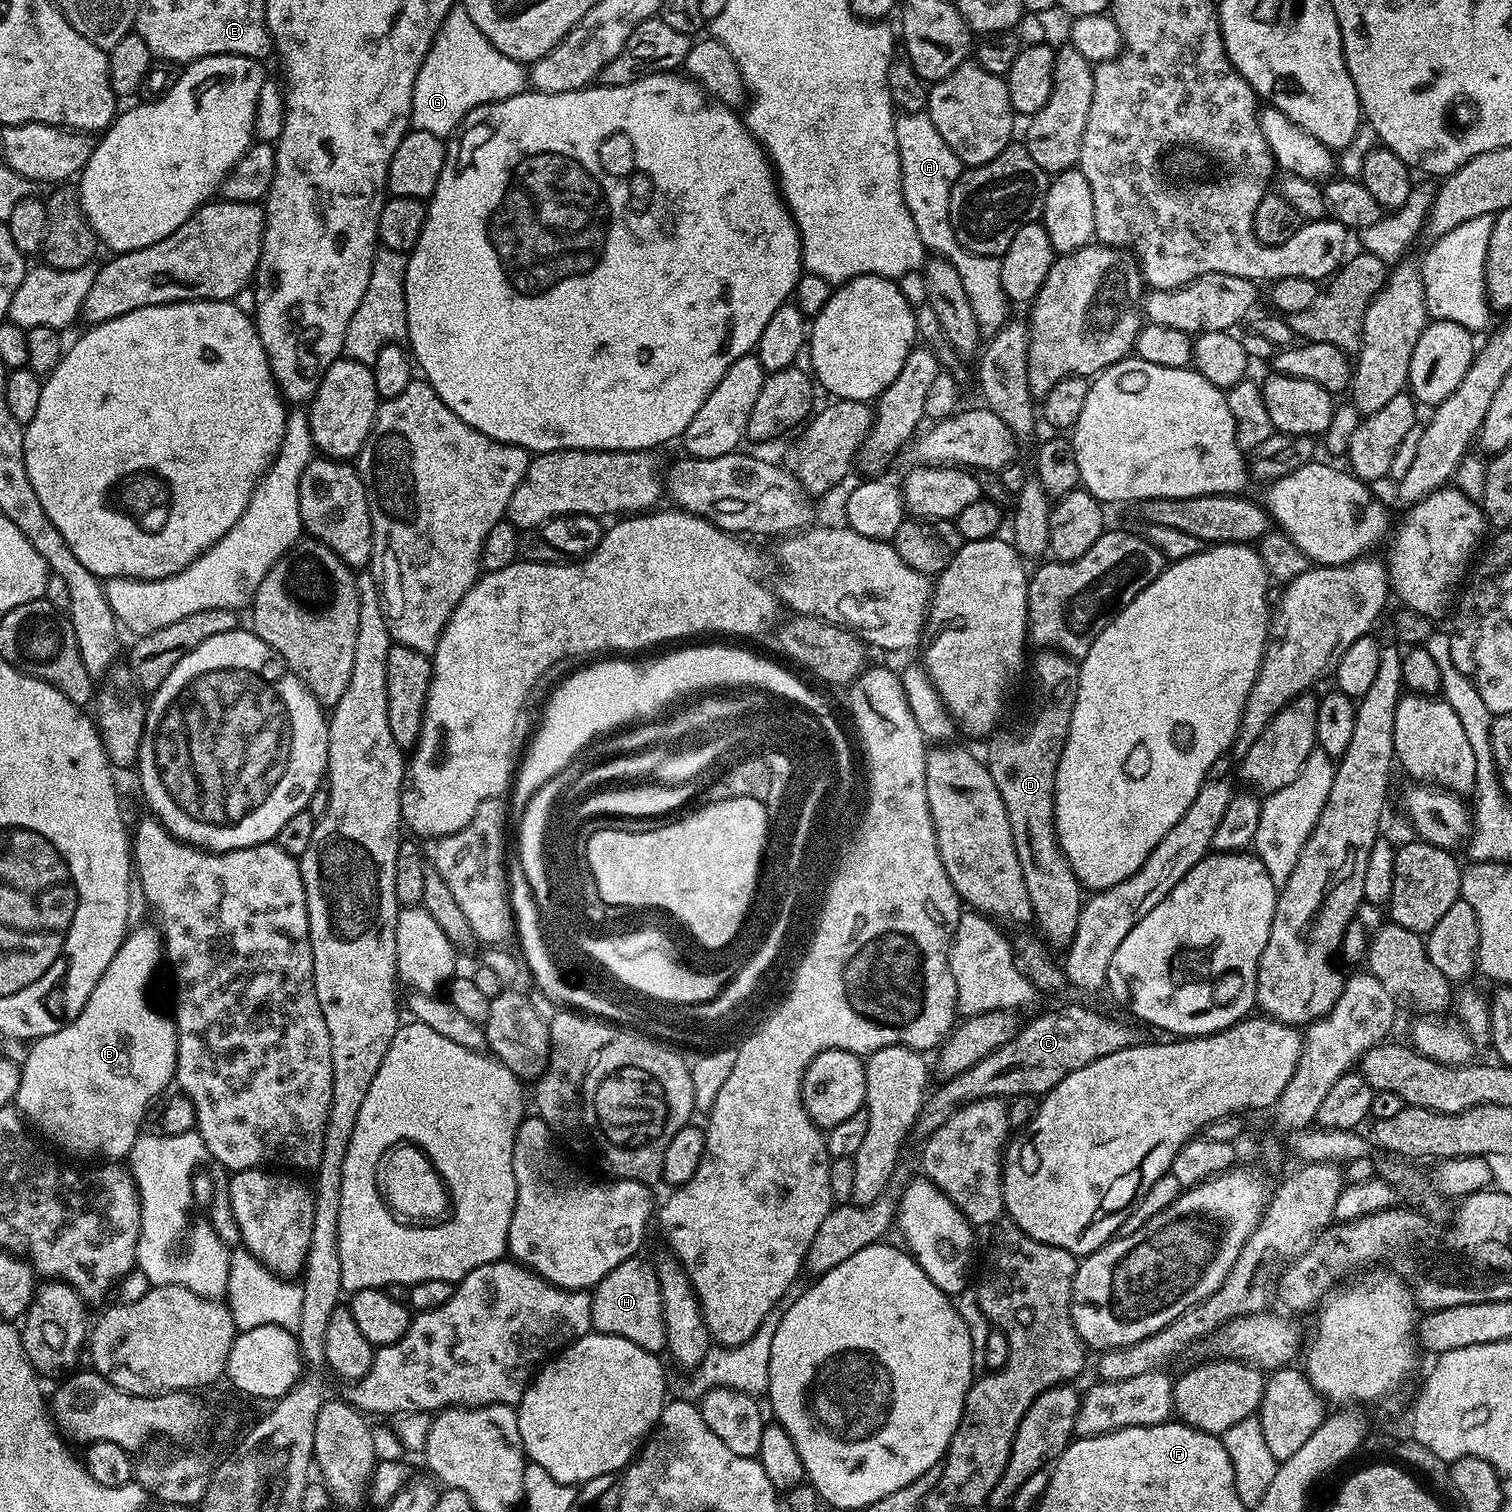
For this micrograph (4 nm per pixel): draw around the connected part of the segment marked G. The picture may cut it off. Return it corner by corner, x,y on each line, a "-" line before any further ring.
462,6
451,8
436,32
436,37
432,39
430,50
418,70
418,78
414,78
411,127
415,131
441,138
451,137
466,118
466,114
470,114
478,106
514,98
525,91
529,84
530,76
525,65
518,63
514,58
506,58
506,54
502,54
502,50
498,50
490,42
490,38
486,38
486,34
482,34
482,30
474,26
474,18
470,18
470,14
466,14

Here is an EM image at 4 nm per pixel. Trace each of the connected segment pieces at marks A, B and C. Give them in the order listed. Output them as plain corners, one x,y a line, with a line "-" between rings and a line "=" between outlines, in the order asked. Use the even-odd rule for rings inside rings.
927,111
900,112
896,116
894,134
898,138
898,154
902,166
902,194
906,198
910,218
914,218
914,226
918,226
918,238
922,238
929,253
943,256
950,262
950,266
954,266
954,270
958,270
958,278
962,278
962,286
966,286
970,307
974,310
974,318
978,318
980,329
988,334
997,332
1010,316
1010,301
1002,290
999,259
979,256
966,250
966,246
958,242
950,218
950,194
962,171
959,158
954,150
950,150
950,146
946,146
946,138
938,134
938,126
934,126
=
136,926
125,935
122,946
114,958
110,958
110,966
98,978
98,986
90,994
86,1006
74,1018
74,1022
67,1024
62,1030
58,1030
49,1036
43,1036
41,1040
31,1041
26,1062
20,1065
20,1081
16,1091
14,1107
25,1121
33,1129
41,1128
44,1136
48,1140
53,1140
64,1152
69,1152
72,1156
101,1156
99,1159
104,1162
120,1162
127,1157
129,1150
134,1146
134,1142
141,1136
142,1129
145,1127
144,1115
149,1103
156,1097
159,1097
164,1091
163,1088
173,1083
176,1075
176,1026
167,1015
155,1012
148,1005
148,983
152,980
152,975
156,972
156,967
162,964
162,937
159,927
144,928
145,926
=
1080,1004
1060,1008
1057,1012
1044,1012
1034,1017
1028,1025
1025,1023
1005,1045
998,1046
992,1053
974,1062
965,1072
947,1077
943,1081
945,1084
925,1099
912,1127
912,1136
920,1142
927,1140
935,1134
938,1126
942,1126
942,1122
946,1122
946,1118
950,1118
950,1114
975,1100
991,1096
1018,1098
1027,1092
1048,1092
1058,1086
1062,1078
1074,1074
1074,1070
1082,1070
1082,1066
1090,1066
1090,1062
1106,1058
1106,1054
1130,1048
1137,1040
1138,1036
1130,1025
1112,1016
1103,1016
1092,1008
1083,1008

